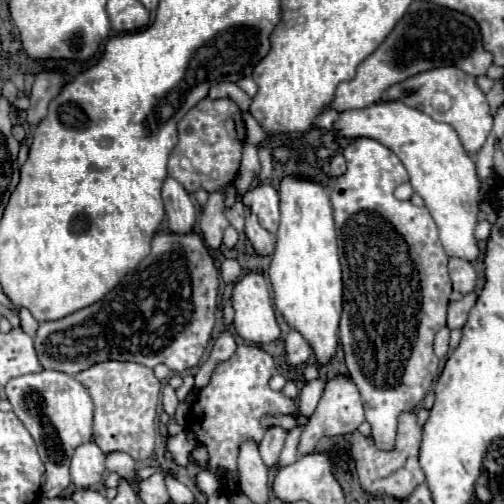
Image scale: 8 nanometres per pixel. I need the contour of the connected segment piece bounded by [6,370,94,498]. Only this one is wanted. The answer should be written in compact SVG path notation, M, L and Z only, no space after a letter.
M42 370L12 378L6 384L6 398L12 404L14 414L30 432L38 446L38 454L46 464L46 482L42 496L56 498L70 484L70 458L72 452L92 440L92 418L94 404L86 388L70 374L56 370Z

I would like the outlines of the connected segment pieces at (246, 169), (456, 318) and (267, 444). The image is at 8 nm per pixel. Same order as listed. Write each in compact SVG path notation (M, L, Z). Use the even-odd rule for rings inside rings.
M244 144L244 154L242 154L242 164L240 164L240 178L238 178L238 190L248 190L248 184L252 178L260 172L260 162L256 154L256 146Z
M476 292L466 294L462 300L458 302L450 302L448 304L448 328L462 328L466 324L468 312L472 308L472 304L476 302Z
M272 426L264 440L260 442L260 456L264 460L264 464L268 468L276 468L278 466L278 456L282 452L282 446L284 446L284 438L286 438L286 430L280 428L280 426Z

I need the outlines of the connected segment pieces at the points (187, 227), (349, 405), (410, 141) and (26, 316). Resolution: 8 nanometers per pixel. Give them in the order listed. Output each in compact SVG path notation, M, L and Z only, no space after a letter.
M166 178L162 186L162 200L168 216L168 226L172 232L190 232L194 226L194 204L190 194L174 178Z
M334 376L326 382L326 388L322 392L322 398L314 410L314 414L310 416L302 436L300 436L300 446L298 452L312 452L316 442L324 436L338 436L338 434L348 434L352 430L356 430L360 424L364 422L364 408L362 408L362 398L360 392L356 388L356 384L348 378L348 376Z
M390 100L390 102L376 102L368 108L362 110L344 110L340 112L338 120L334 122L332 128L336 138L372 138L378 140L380 144L384 144L386 148L390 148L400 162L404 164L404 168L408 170L410 176L410 184L414 188L416 194L422 196L428 212L432 214L438 230L440 230L440 242L446 250L448 256L458 256L464 260L476 260L478 256L478 244L474 238L474 226L476 226L476 214L478 214L478 178L476 178L476 166L474 160L468 156L468 152L464 150L464 146L460 144L460 138L456 136L456 132L444 124L444 122L436 122L432 120L428 114L410 108L406 104L402 104L400 100Z
M22 308L22 310L18 312L18 318L20 318L20 328L22 328L28 336L34 336L34 332L36 332L36 328L38 328L38 322L32 318L32 314L30 314L26 308Z

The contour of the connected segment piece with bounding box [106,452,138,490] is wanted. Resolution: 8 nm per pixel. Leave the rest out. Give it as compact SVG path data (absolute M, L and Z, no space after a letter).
M110 452L106 456L106 468L110 472L118 472L122 478L128 478L132 488L138 490L138 484L134 480L134 458L126 452Z

